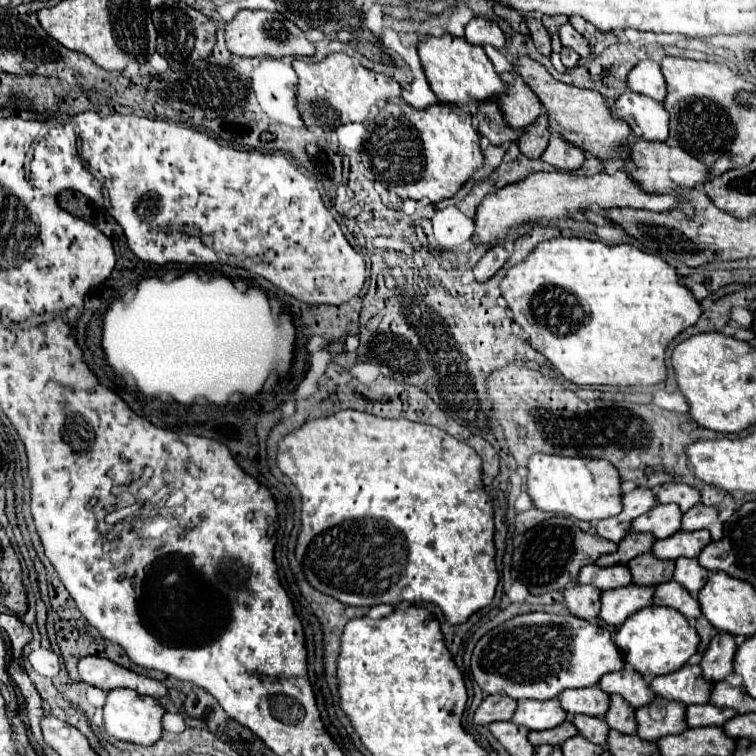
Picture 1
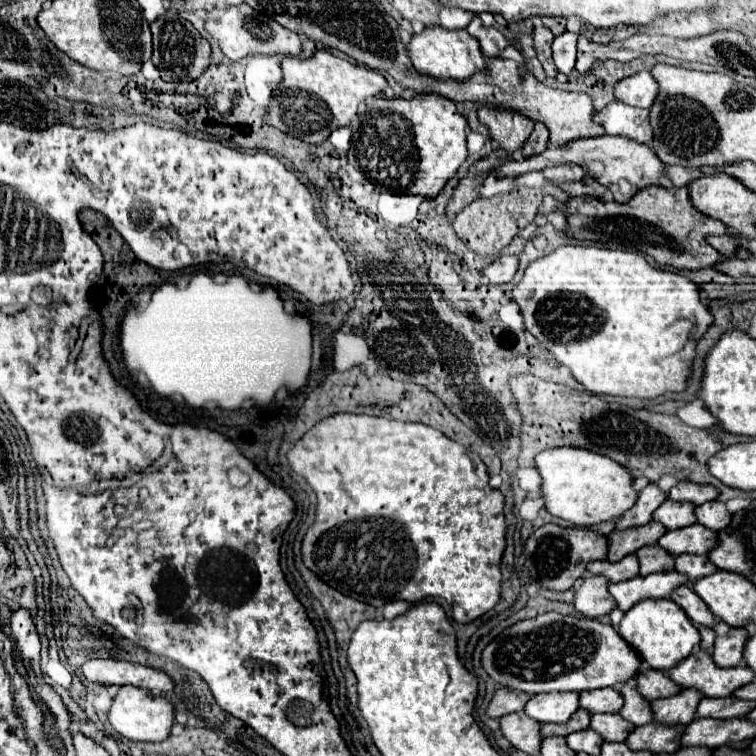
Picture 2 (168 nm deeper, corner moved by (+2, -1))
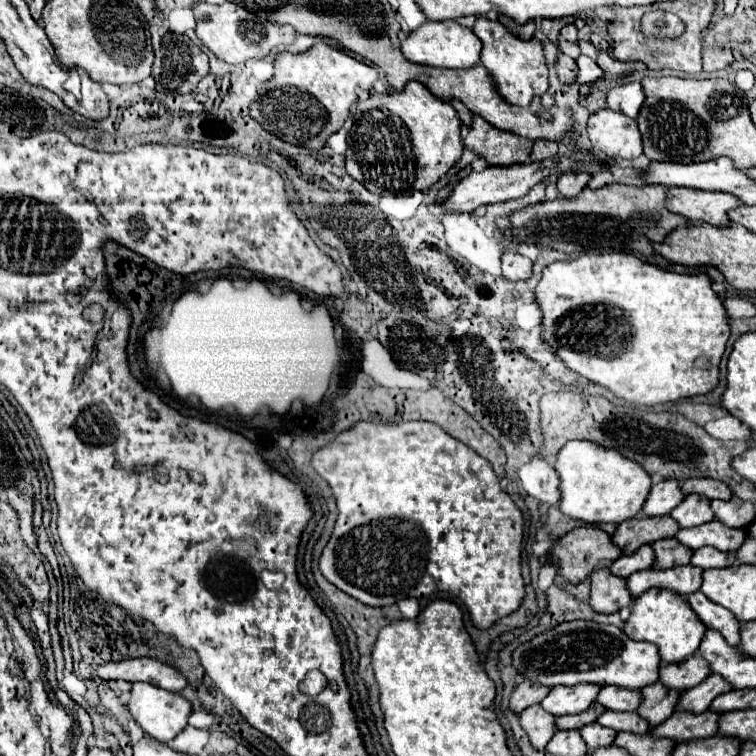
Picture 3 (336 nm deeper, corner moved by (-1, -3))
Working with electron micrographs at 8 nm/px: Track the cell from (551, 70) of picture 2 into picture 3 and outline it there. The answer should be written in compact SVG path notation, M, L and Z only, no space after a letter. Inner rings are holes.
M563 51L557 53L557 61L555 61L555 71L561 83L573 83L575 75L577 75L577 63L575 59L567 57Z

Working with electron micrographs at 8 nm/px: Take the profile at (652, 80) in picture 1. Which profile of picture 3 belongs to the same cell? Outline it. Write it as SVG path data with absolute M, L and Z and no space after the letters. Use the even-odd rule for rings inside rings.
M639 81L613 87L607 95L609 109L621 111L627 117L637 117L643 103L645 103L645 91L643 91L643 85Z

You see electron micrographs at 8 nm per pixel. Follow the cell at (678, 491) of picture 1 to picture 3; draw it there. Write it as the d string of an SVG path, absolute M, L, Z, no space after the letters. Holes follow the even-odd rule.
M687 479L681 483L681 491L685 495L697 493L697 495L705 495L707 499L731 499L731 489L723 483L723 481L715 481L715 479Z

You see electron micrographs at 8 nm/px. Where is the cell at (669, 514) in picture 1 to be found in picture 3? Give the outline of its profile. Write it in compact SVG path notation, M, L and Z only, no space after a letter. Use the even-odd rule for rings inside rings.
M687 495L669 515L679 523L679 527L697 527L713 519L709 499L699 495Z

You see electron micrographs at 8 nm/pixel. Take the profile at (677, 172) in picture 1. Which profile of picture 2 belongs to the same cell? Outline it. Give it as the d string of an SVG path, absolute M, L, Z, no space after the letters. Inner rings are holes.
M600 135L590 139L576 139L572 143L566 143L564 147L546 149L540 155L532 155L522 161L506 161L500 167L494 169L494 177L522 177L530 171L544 171L546 167L556 167L564 163L576 163L580 165L588 175L592 175L600 185L604 185L618 203L626 203L636 191L660 185L658 179L664 173L664 163L654 155L654 151L648 145L636 143L628 137L614 137L614 135Z

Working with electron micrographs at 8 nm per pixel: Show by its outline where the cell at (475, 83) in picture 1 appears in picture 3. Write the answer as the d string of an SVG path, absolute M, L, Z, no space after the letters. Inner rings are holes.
M427 21L419 29L407 35L407 39L401 43L401 51L411 63L443 67L443 69L469 69L471 65L479 63L481 41L475 37L471 29L461 27L455 21L439 21L439 23ZM461 65L467 65L467 67L461 67Z

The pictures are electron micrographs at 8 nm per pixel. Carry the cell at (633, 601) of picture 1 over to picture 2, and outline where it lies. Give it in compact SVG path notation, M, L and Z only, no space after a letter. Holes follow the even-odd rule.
M670 571L670 573L652 573L648 577L634 577L628 579L624 583L612 583L610 585L610 593L616 599L618 607L622 611L628 611L632 605L640 603L646 597L670 597L670 593L680 587L686 585L688 577L680 575L678 571Z

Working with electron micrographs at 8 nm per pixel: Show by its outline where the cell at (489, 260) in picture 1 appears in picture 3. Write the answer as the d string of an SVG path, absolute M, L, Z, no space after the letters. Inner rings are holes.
M505 253L503 255L503 277L507 281L521 281L521 279L527 279L531 275L531 267L533 267L533 261L527 259L527 257L521 257L517 253Z

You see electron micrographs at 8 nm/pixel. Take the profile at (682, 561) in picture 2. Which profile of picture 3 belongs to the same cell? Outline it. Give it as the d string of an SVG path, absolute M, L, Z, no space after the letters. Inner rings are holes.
M703 547L693 551L691 557L691 565L701 567L701 569L723 569L723 567L731 567L735 563L735 553L719 553L717 549L711 547Z

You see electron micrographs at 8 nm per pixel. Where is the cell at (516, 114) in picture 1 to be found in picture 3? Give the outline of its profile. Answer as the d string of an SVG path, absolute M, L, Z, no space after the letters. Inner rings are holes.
M475 115L473 127L465 139L465 145L485 157L491 165L513 165L527 163L531 155L533 141L527 137L519 137L515 133L499 131L483 117Z

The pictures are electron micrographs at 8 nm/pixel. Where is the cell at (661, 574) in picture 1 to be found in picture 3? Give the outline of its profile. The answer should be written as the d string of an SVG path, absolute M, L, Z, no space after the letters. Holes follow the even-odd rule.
M675 537L655 541L653 551L655 551L653 569L673 569L673 567L687 565L691 559L691 553L693 553L685 545L679 545L679 541L675 541Z

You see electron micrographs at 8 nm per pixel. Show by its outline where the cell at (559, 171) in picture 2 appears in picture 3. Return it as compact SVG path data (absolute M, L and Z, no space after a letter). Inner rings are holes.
M563 173L557 179L557 189L563 197L571 199L571 197L577 197L585 189L589 179L591 179L589 173Z

